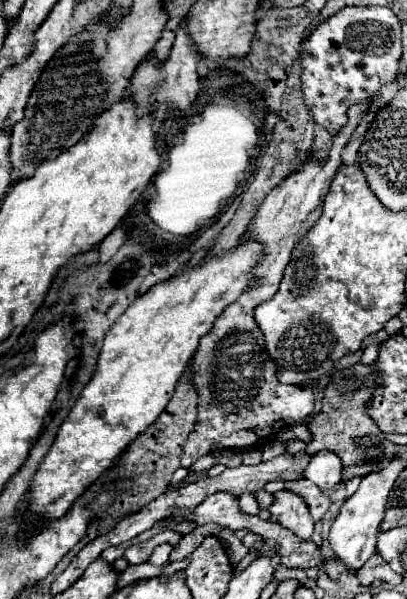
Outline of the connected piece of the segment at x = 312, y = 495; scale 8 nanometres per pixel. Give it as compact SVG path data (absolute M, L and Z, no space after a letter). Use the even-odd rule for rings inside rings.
M305 477L293 479L293 481L285 481L283 489L285 491L293 491L293 493L297 493L297 495L301 495L305 499L313 523L317 523L325 515L325 511L329 509L329 503L331 503L329 497L323 491L319 491L317 485L309 483L309 479L305 479Z

